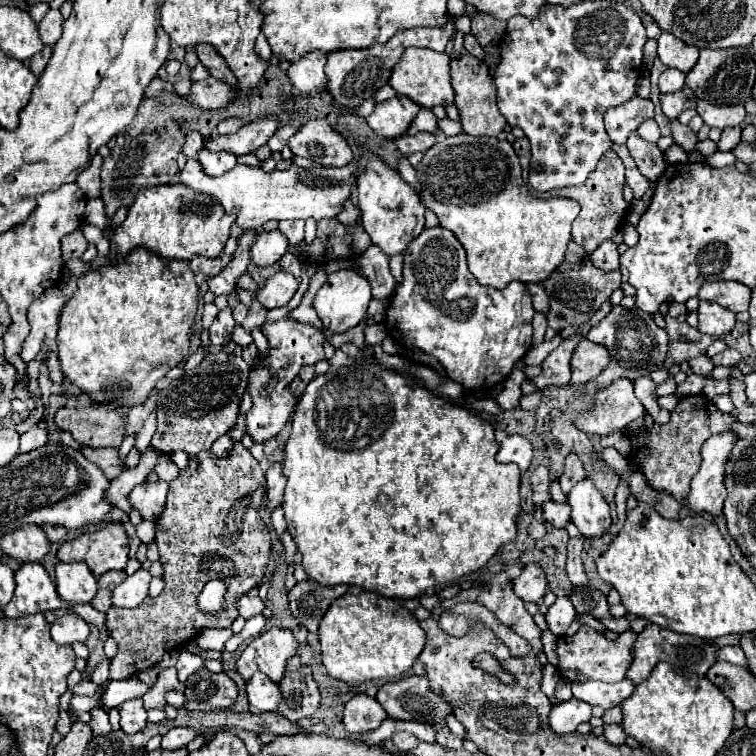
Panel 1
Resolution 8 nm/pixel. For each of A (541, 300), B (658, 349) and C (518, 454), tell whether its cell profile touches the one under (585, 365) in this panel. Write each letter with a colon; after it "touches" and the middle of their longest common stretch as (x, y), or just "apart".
A: apart
B: touches (600, 344)
C: apart

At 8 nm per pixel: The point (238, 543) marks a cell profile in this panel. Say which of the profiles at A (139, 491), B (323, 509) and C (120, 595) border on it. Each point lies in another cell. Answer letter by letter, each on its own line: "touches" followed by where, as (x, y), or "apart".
A: touches (165, 503)
B: apart
C: touches (130, 607)

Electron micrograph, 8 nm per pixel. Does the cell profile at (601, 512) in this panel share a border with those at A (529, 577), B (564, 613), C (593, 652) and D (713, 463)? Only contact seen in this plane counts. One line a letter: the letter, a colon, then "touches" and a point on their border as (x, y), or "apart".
A: apart
B: apart
C: apart
D: apart

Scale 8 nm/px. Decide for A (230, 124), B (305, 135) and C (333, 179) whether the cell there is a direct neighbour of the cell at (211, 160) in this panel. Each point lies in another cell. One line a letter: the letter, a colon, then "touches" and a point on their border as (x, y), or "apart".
A: apart
B: apart
C: touches (210, 174)

